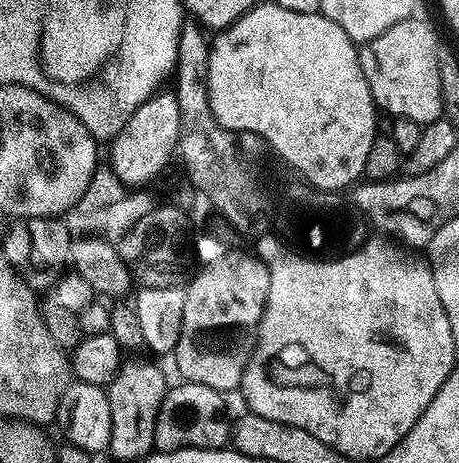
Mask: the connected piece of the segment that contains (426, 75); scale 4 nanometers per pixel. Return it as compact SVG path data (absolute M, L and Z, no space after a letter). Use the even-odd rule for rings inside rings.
M420 16L405 18L387 28L367 43L360 59L361 71L378 111L393 114L394 119L406 118L428 124L442 117L441 63L437 50L437 34Z

